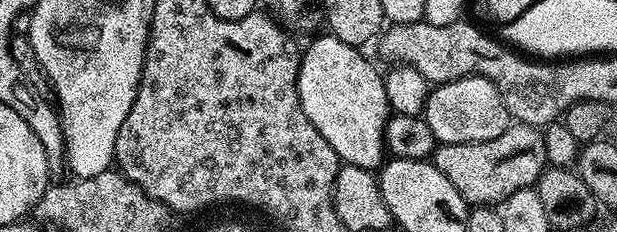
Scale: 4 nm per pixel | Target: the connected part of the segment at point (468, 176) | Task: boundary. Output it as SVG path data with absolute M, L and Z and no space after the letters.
M511 123L504 135L488 139L484 143L448 143L438 145L434 150L432 164L456 191L460 191L466 204L493 206L501 203L514 191L529 189L538 180L548 162L544 151L542 129L532 125Z

